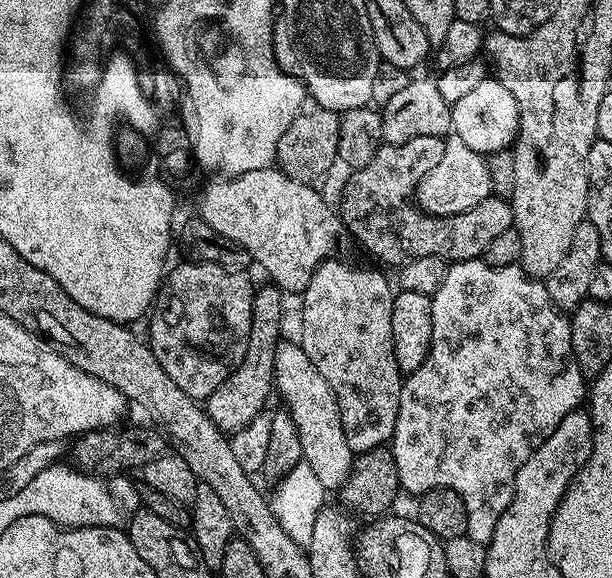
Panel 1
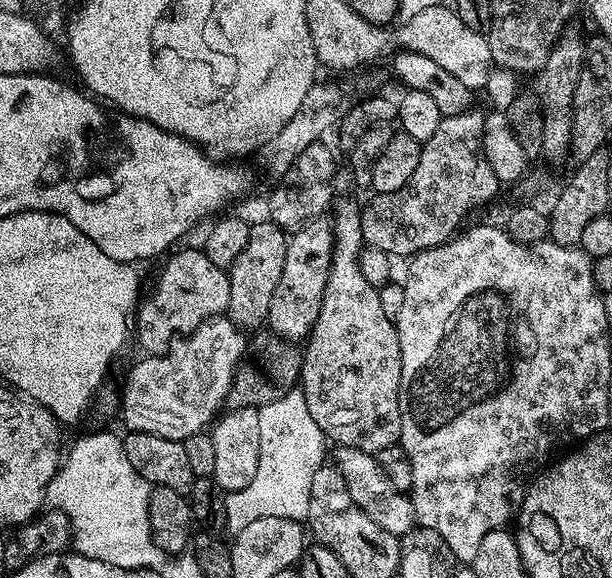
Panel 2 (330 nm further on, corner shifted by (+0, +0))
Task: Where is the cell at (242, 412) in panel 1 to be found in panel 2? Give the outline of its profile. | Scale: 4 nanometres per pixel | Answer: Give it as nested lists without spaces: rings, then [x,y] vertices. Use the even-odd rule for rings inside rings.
[[[263,218],[250,227],[250,238],[246,238],[246,246],[242,254],[234,258],[232,267],[227,269],[230,282],[230,302],[226,313],[228,319],[245,330],[263,329],[268,323],[270,314],[270,298],[274,298],[274,286],[278,286],[278,278],[282,278],[282,266],[286,263],[286,246],[289,233],[271,219]]]

